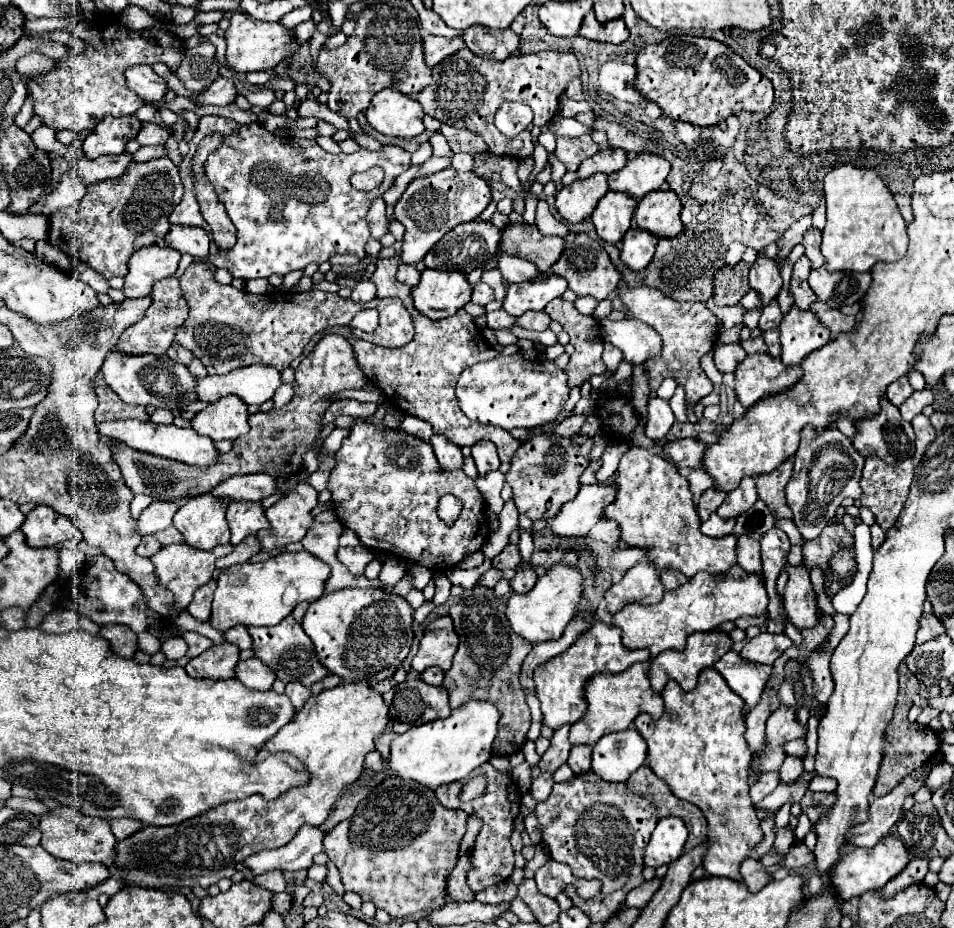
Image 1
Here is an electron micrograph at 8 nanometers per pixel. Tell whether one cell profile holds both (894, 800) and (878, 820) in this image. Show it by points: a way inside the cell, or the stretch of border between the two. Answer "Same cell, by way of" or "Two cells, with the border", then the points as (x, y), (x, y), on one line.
Same cell, by way of (880, 806)

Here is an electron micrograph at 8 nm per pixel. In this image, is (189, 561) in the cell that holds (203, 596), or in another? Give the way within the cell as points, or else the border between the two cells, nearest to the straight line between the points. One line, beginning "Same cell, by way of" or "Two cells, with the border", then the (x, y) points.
Two cells, with the border (186, 610), (193, 600), (194, 592), (200, 586), (204, 586), (204, 584), (213, 580)

